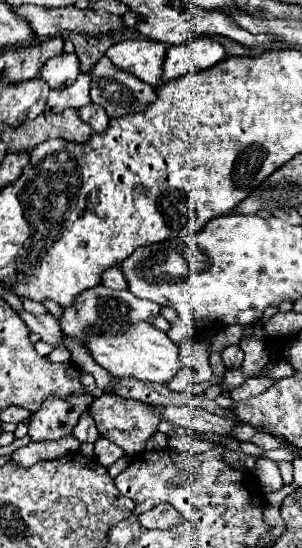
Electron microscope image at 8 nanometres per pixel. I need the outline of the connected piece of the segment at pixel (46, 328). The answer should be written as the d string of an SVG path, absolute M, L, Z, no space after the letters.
M24 312L24 314L20 314L20 318L26 322L26 326L30 328L30 332L36 332L36 334L42 336L40 340L52 344L54 348L64 348L64 342L62 342L64 332L60 328L60 322L52 314L34 316L30 312Z

